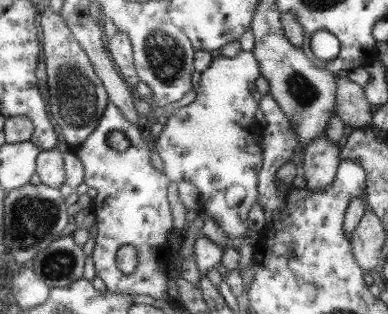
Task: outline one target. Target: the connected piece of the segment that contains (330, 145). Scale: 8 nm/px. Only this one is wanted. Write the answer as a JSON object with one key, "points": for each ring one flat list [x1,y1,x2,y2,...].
{"points":[[327,135,319,136,307,144,307,152,303,156,301,166,308,191,325,190,333,183,339,163,343,160,339,153,341,143,331,142]]}

